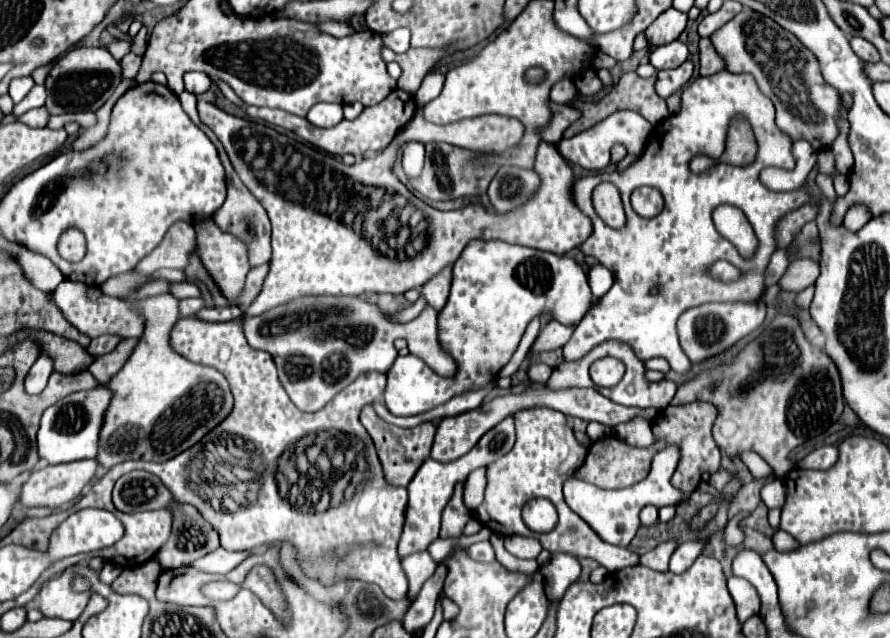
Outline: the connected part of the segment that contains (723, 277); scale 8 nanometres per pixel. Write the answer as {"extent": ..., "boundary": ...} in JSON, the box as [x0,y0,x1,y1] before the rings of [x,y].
{"extent":[709,261,743,281],"boundary":[[[715,261],[709,267],[709,275],[719,281],[733,281],[733,279],[739,279],[743,275],[743,271],[737,269],[735,265],[731,265],[729,261]]]}

